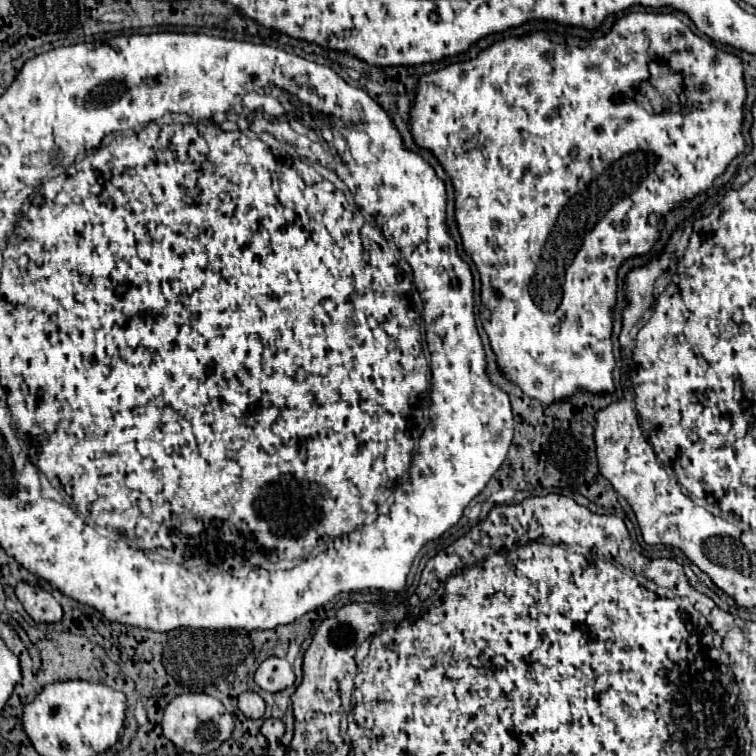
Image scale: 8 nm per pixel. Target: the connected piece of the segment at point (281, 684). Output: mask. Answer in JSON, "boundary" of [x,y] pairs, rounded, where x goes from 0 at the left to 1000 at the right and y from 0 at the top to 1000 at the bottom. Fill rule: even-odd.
{"boundary":[[[360,868],[341,881],[336,899],[352,915],[370,915],[389,907],[389,886],[378,870]]]}

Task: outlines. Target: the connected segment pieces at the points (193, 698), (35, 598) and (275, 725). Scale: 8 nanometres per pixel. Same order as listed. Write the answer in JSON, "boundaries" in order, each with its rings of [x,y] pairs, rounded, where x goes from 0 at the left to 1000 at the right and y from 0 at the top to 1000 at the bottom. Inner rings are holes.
{"boundaries":[[[[241,918],[220,934],[214,963],[217,974],[228,979],[235,989],[254,997],[275,997],[291,989],[291,984],[304,976],[310,966],[310,952],[288,923],[275,918]]],[[[26,770],[21,775],[21,788],[29,796],[32,807],[48,823],[79,823],[79,817],[82,817],[82,802],[58,778],[42,775],[37,770]]],[[[354,950],[349,952],[347,958],[347,971],[357,979],[357,981],[365,981],[376,974],[376,955],[370,950]]]]}

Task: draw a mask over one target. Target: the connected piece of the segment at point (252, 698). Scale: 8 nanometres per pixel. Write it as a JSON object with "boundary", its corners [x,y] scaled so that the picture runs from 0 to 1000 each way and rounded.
{"boundary":[[[323,915],[323,918],[315,921],[315,937],[328,950],[347,950],[352,931],[349,931],[349,926],[347,926],[344,918],[339,918],[339,915]]]}

